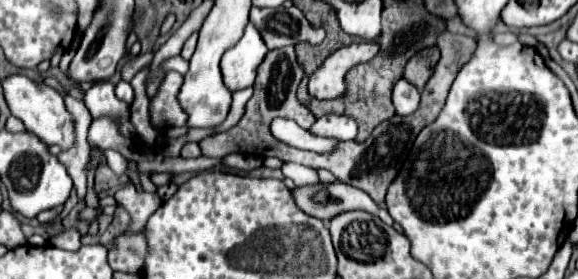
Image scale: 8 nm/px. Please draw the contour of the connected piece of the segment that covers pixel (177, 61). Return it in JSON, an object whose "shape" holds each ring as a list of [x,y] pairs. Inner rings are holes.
{"shape":[[[177,54],[177,56],[173,56],[171,60],[167,58],[165,62],[161,62],[161,68],[163,68],[163,72],[171,72],[171,70],[175,70],[175,72],[185,75],[187,74],[187,68],[189,68],[189,62],[183,60],[183,58]]]}

